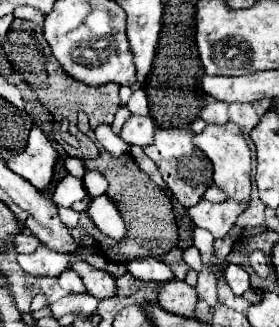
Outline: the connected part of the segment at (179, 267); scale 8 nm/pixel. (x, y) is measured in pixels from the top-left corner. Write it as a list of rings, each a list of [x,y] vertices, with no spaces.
[[[174,247],[168,255],[162,257],[162,261],[172,267],[172,271],[176,273],[176,279],[178,279],[178,281],[182,281],[182,279],[186,277],[186,273],[190,271],[190,267],[188,267],[188,265],[184,263],[184,259],[182,259],[182,249],[180,249],[180,247]]]

